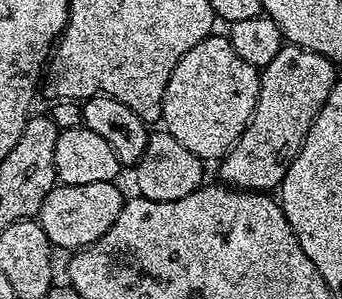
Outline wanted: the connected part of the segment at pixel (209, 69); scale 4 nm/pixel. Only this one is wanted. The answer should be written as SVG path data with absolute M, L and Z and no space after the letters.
M210 34L199 46L187 50L175 66L167 82L161 120L164 131L170 132L191 154L203 162L220 161L253 119L259 98L261 77L231 46L228 35Z

